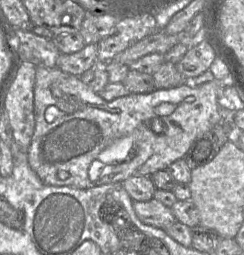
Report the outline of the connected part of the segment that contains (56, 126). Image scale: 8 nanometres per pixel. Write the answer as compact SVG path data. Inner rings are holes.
M36 66L34 83L35 129L29 148L28 163L46 185L70 186L88 189L110 183L121 183L130 176L151 177L159 170L166 170L173 162L184 158L192 143L225 118L225 111L217 102L220 86L217 80L198 87L183 83L174 88L155 89L151 93L129 94L110 101L102 99L79 76L60 70L58 67ZM116 143L126 152L124 161L113 160L101 169L99 179L91 181L88 175L90 163L107 147Z

